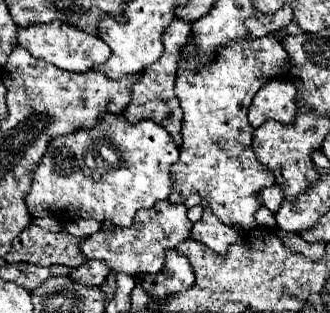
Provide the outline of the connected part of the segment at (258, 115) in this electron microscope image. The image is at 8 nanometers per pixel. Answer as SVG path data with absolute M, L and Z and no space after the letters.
M274 78L258 90L252 100L248 120L254 128L274 118L278 122L288 122L296 114L296 86L288 78Z

